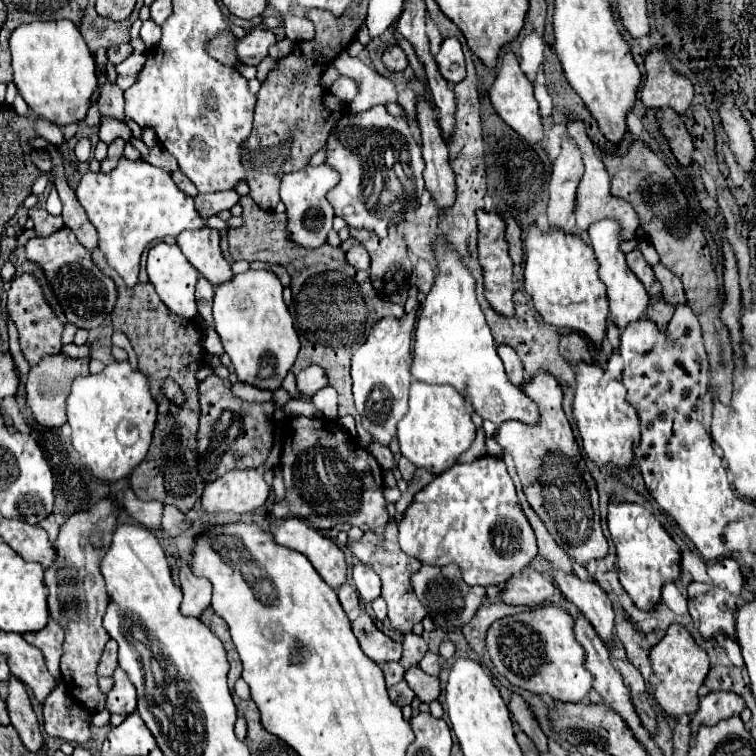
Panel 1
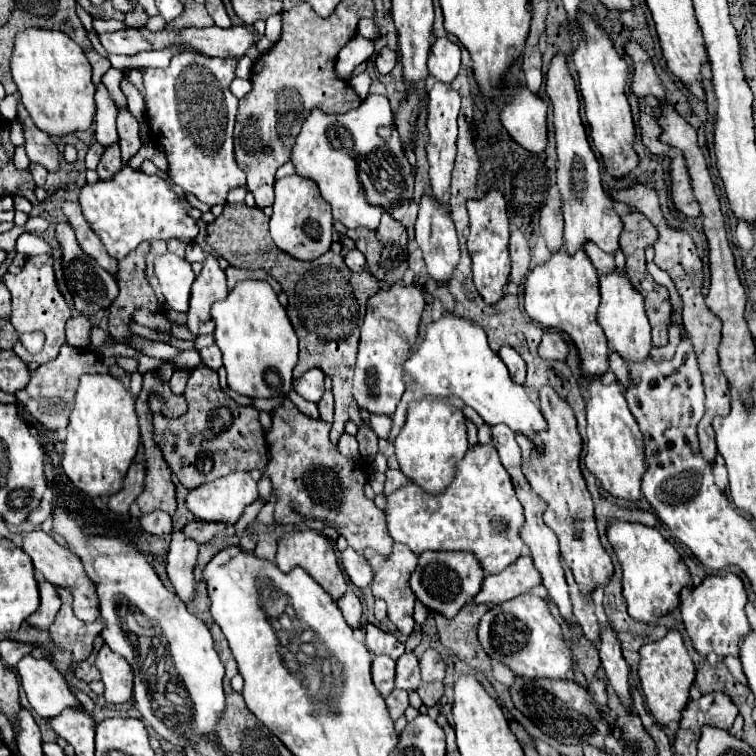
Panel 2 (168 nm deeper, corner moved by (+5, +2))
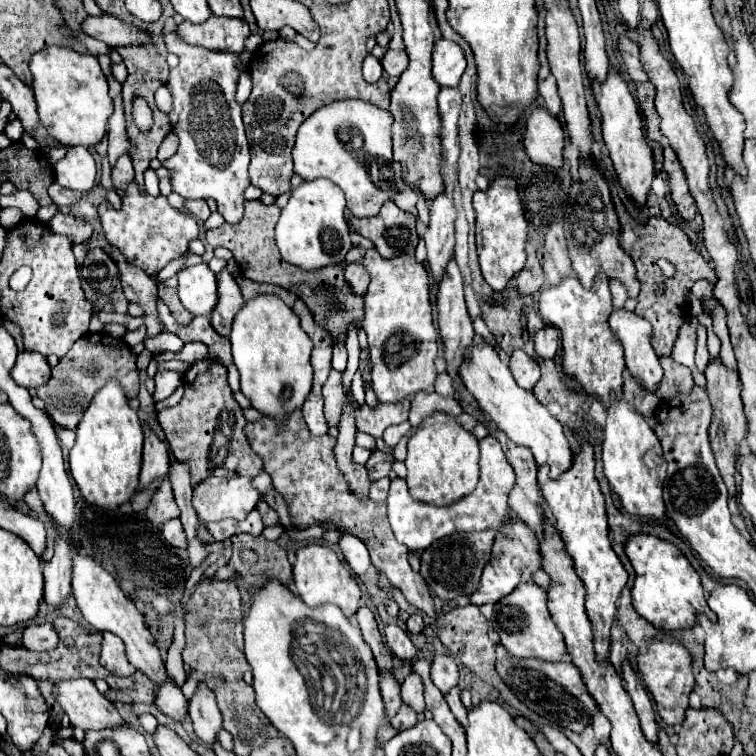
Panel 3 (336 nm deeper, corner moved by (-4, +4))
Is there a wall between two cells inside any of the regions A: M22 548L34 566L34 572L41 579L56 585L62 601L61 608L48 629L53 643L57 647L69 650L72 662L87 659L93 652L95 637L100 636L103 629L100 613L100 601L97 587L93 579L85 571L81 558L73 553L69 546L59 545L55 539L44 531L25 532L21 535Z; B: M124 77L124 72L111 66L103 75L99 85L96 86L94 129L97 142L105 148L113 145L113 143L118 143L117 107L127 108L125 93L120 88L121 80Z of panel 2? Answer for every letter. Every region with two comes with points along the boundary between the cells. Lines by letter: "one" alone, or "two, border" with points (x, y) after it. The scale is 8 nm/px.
A: two, border (58, 588), (64, 588), (71, 595), (72, 611), (79, 618), (85, 622), (100, 620)
B: two, border (101, 81), (112, 101), (117, 106)

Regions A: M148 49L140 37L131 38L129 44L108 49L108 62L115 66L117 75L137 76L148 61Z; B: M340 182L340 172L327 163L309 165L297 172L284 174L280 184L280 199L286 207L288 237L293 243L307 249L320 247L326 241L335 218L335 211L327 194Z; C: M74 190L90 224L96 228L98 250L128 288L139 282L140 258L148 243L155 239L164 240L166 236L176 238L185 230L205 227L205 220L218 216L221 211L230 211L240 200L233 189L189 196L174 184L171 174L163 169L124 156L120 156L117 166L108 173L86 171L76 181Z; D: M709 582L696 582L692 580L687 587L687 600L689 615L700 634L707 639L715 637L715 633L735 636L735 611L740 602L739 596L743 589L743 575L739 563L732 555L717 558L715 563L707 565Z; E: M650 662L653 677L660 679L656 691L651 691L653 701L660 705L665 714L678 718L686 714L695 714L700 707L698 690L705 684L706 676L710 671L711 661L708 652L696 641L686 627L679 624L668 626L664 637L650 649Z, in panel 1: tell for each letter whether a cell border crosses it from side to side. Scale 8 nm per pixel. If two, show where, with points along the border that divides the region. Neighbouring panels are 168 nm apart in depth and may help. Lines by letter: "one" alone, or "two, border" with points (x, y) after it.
A: two, border (129, 43), (132, 48), (131, 52), (121, 62), (114, 65)
B: one
C: two, border (193, 196), (192, 200), (195, 211), (204, 221)
D: one
E: one

